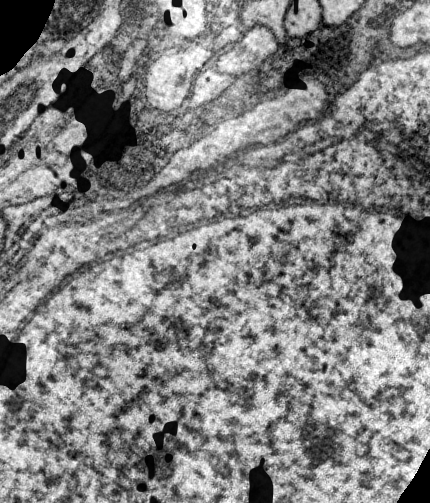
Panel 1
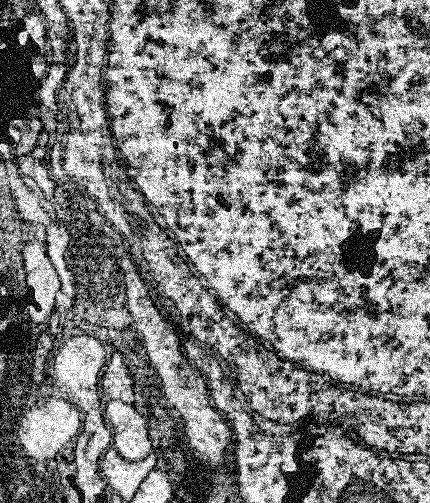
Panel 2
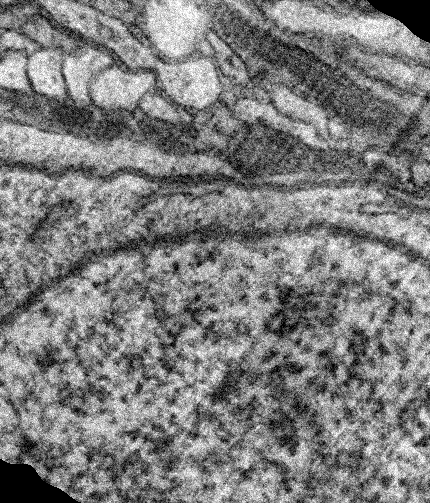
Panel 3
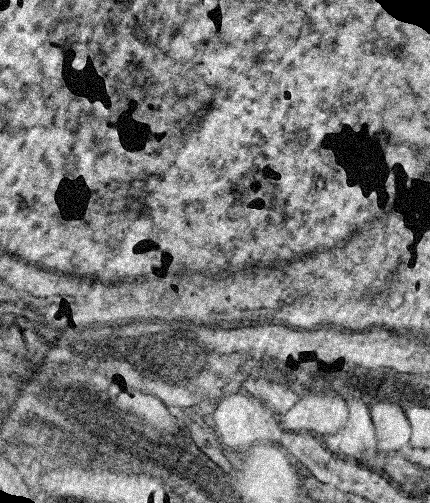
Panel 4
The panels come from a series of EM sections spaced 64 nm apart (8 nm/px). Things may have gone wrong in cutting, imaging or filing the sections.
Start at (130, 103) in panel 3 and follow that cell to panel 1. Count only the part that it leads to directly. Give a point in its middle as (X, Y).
(255, 46)

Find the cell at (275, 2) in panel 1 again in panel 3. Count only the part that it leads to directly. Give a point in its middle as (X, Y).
(81, 71)

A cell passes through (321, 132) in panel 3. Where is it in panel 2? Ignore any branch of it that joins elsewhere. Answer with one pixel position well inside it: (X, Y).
(43, 284)

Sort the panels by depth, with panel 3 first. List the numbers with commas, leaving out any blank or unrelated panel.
3, 4, 2, 1

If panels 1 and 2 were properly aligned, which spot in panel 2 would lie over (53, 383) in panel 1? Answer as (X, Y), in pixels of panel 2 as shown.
(159, 51)

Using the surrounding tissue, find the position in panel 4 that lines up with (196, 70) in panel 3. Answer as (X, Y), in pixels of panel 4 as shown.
(240, 432)

